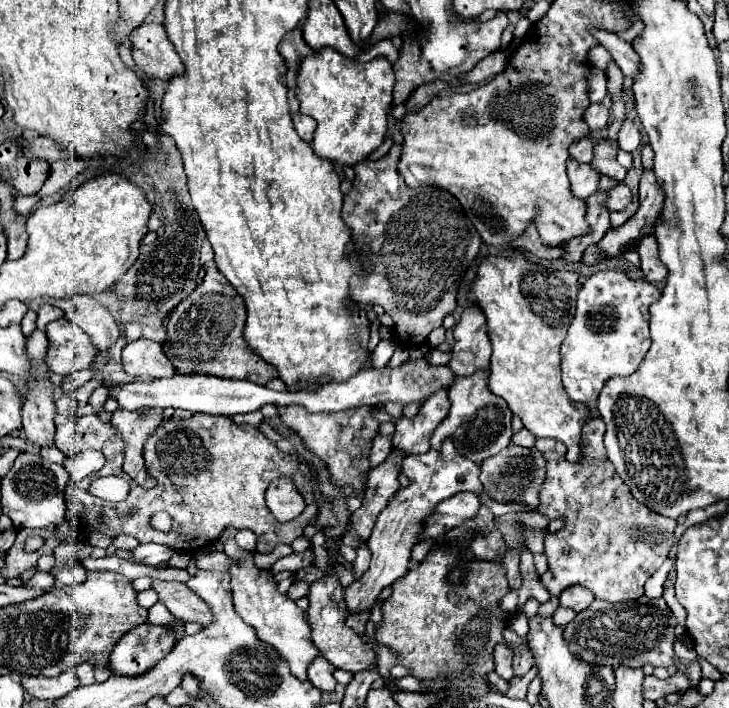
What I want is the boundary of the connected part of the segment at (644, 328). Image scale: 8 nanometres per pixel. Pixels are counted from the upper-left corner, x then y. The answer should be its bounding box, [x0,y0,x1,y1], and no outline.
[562,270,660,404]

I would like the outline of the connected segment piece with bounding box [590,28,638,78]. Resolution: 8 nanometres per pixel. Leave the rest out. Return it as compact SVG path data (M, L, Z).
M590 30L592 36L596 38L596 42L600 46L604 46L612 60L620 66L620 70L626 74L626 76L636 76L636 70L638 70L638 54L634 52L632 44L630 42L624 42L622 38L618 38L614 32L606 32L606 30Z

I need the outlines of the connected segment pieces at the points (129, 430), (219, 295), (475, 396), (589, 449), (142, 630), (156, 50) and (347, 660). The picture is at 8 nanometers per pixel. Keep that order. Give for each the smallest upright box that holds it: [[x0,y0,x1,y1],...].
[[112,408,162,488],[164,260,278,386],[430,372,512,464],[536,418,676,602],[110,624,176,676],[132,22,184,80],[306,576,376,672]]

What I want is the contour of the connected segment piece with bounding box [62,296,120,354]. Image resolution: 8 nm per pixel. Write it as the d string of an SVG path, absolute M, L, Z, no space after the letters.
M70 296L62 300L62 310L76 322L100 352L110 352L120 336L120 328L112 314L92 296Z

